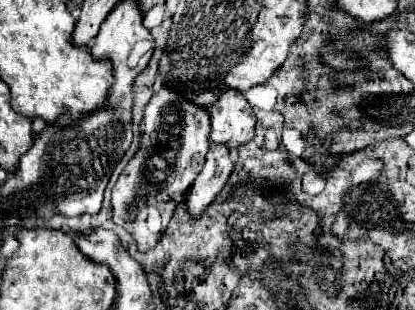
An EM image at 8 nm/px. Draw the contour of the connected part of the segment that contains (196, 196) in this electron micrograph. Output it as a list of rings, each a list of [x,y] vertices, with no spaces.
[[[211,144],[205,156],[203,170],[197,174],[189,190],[187,208],[191,216],[199,216],[215,200],[215,196],[223,190],[231,170],[233,170],[233,160],[229,156],[227,146]]]

